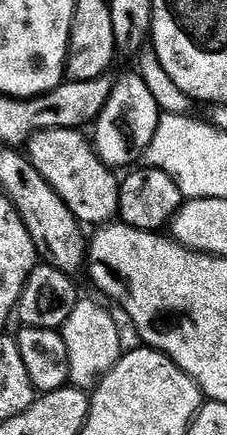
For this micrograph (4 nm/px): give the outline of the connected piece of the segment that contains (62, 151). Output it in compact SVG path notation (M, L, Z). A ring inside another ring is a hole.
M53 127L37 131L28 140L28 158L34 162L36 169L52 185L56 193L72 209L72 213L83 225L105 225L118 215L120 201L120 179L98 152L91 140L86 139L81 130L72 127Z

